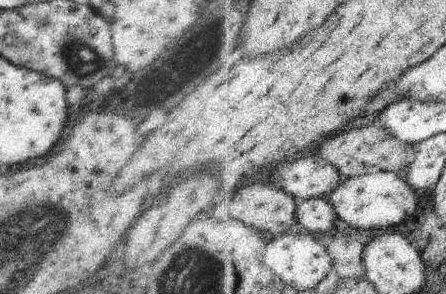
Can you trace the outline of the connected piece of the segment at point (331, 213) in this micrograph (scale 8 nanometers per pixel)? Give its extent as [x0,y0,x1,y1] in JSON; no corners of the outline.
[297,197,340,234]

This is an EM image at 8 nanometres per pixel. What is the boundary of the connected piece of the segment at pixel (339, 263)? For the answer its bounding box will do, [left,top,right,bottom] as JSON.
[328,234,367,278]

